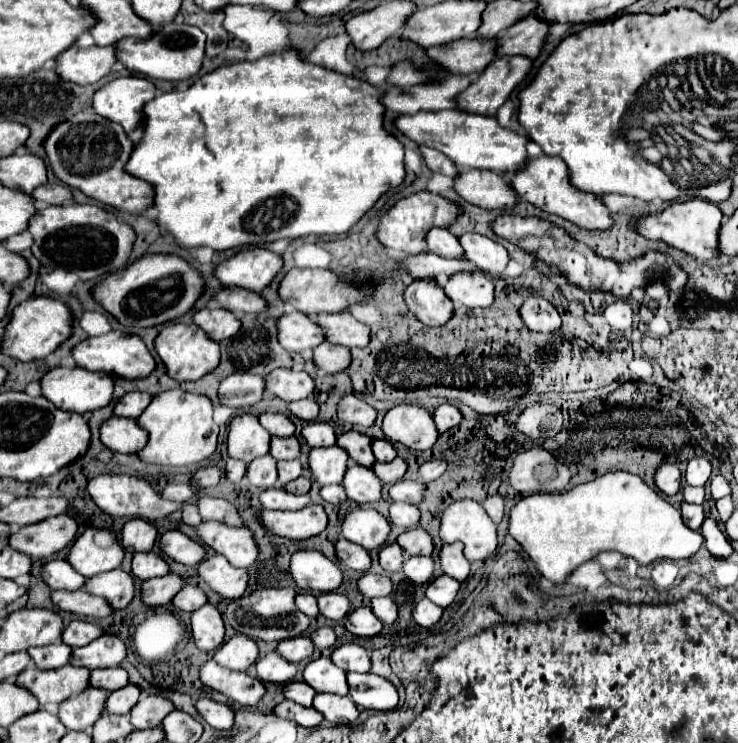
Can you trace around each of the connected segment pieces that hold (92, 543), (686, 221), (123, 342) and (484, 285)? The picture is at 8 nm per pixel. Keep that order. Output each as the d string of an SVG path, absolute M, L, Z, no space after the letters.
M88 528L82 536L76 538L66 560L78 574L92 578L118 568L122 558L124 550L118 544L114 532L106 528Z
M690 198L686 202L670 204L660 214L648 214L636 222L632 222L632 230L642 234L648 240L660 240L666 242L672 248L678 248L686 254L698 256L698 258L714 258L718 256L718 228L722 222L722 212L716 204L706 202L702 198Z
M110 330L108 334L102 336L94 336L94 338L86 338L82 342L78 342L72 350L72 358L76 360L76 364L84 370L100 370L100 372L108 372L108 374L116 374L120 378L126 380L138 380L138 378L146 378L152 370L154 370L154 358L150 356L146 344L134 336L134 334L124 334L120 330Z
M466 274L452 276L446 282L444 292L454 304L462 304L466 308L490 306L494 302L494 284L484 274L482 276L466 276Z

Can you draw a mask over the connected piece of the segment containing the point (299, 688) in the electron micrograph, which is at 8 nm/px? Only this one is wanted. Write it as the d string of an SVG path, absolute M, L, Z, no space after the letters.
M290 682L282 688L286 700L298 702L302 706L312 706L312 698L314 698L314 688L310 688L306 682Z

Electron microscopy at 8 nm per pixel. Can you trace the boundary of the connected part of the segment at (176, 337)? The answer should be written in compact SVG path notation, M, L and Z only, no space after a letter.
M166 324L162 328L162 332L156 336L154 348L156 348L156 354L160 356L160 360L164 362L168 376L178 382L198 380L198 378L210 374L218 366L218 342L206 338L202 328L198 328L196 324L190 324L190 326Z

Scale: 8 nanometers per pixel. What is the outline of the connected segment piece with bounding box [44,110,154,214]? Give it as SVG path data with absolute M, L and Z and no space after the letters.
M94 110L78 112L78 116L58 124L58 128L46 136L44 150L54 176L68 188L76 188L120 212L136 214L150 208L150 196L154 196L150 184L124 172L124 164L134 150L134 144L128 140L120 124L98 116Z

